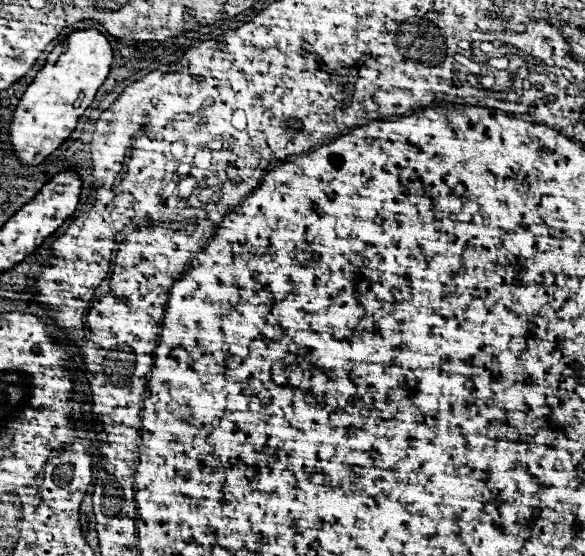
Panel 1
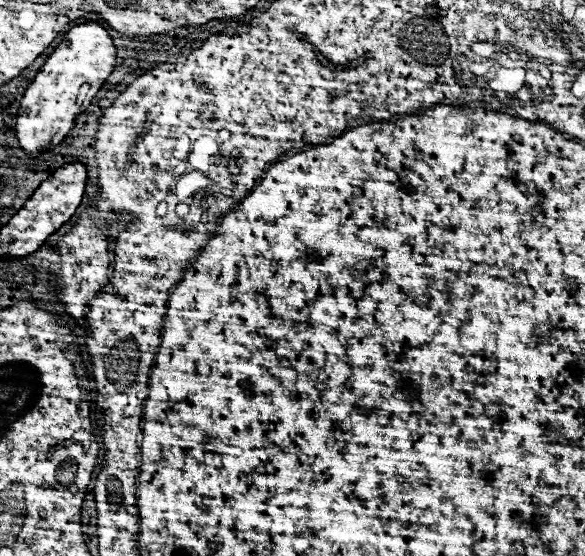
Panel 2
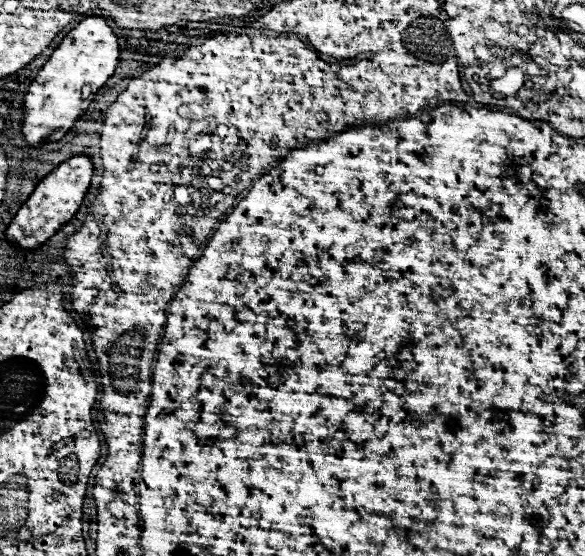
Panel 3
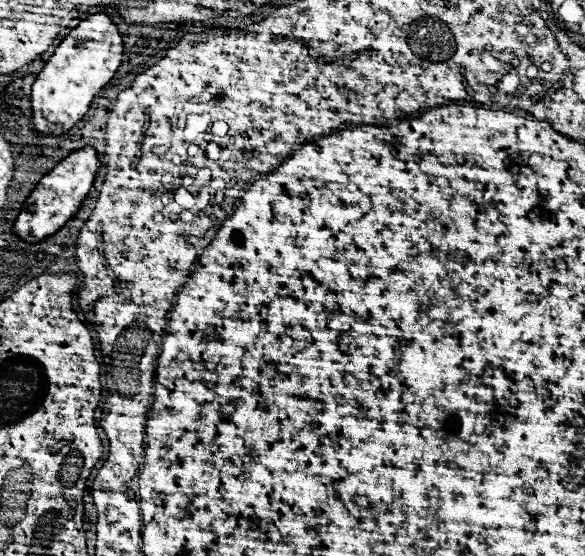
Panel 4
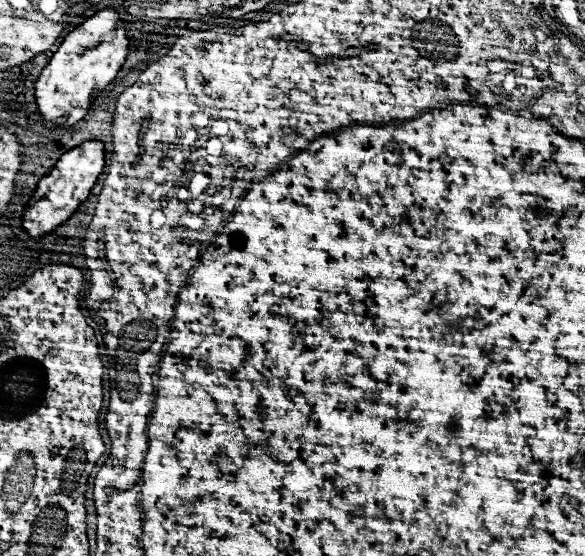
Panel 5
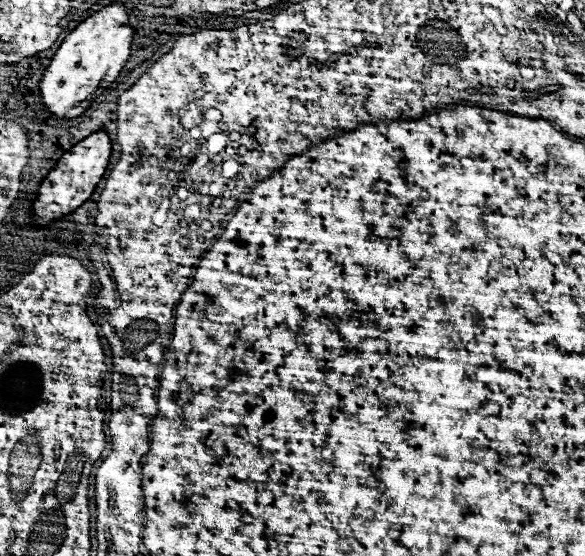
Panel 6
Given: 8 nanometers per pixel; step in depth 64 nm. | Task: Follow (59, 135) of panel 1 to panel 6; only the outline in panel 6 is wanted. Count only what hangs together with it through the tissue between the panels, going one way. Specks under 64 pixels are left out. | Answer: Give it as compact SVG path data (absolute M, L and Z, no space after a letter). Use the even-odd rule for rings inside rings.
M122 4L104 6L100 12L92 14L80 22L56 50L50 66L40 80L40 98L54 118L78 118L90 104L96 90L108 88L124 68L130 56L132 28L128 26L128 14Z

